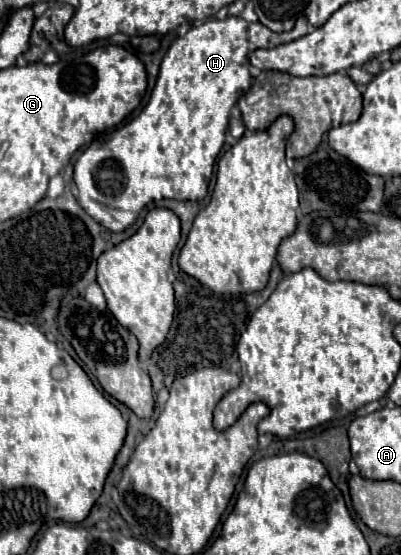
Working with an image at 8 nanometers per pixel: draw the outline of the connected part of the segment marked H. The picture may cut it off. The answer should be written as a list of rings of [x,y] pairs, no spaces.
[[[227,16],[225,20],[207,20],[201,26],[191,28],[185,36],[177,38],[161,62],[157,84],[151,92],[149,104],[137,118],[93,140],[75,162],[73,180],[77,184],[77,200],[89,216],[101,226],[121,232],[129,228],[145,204],[161,198],[175,200],[203,200],[217,156],[225,142],[229,110],[237,104],[239,96],[251,86],[249,54],[257,48],[273,48],[277,44],[293,42],[307,34],[307,18],[301,16],[291,32],[271,32],[261,22],[249,24],[239,16]]]

